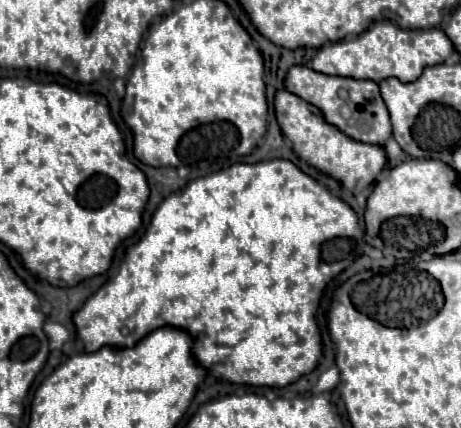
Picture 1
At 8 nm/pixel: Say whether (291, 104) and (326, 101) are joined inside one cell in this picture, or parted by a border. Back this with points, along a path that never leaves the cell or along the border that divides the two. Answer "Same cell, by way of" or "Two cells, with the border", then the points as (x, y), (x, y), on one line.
Two cells, with the border (283, 87), (296, 94), (296, 96), (300, 96), (306, 102), (317, 106), (330, 124), (338, 126), (350, 138), (363, 142)

